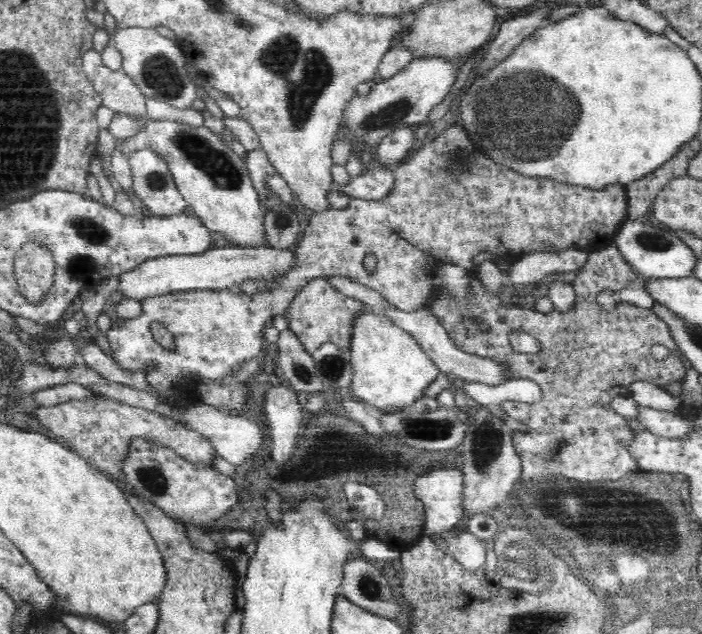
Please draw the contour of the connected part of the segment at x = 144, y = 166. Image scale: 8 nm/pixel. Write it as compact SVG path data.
M152 148L136 150L129 156L130 169L132 172L132 191L134 196L140 197L148 207L149 214L156 217L178 216L184 214L188 203L178 190L173 174L165 157Z

